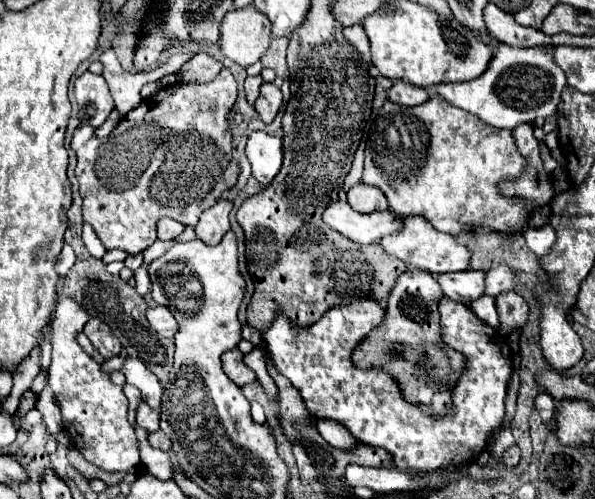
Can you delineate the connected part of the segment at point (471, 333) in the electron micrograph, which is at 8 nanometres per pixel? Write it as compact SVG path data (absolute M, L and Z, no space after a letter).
M359 299L351 305L341 305L333 307L327 311L319 323L313 327L301 329L301 333L295 337L295 331L291 329L291 323L283 317L275 319L271 329L265 333L265 341L271 351L273 365L277 367L279 373L283 373L291 385L301 393L309 413L313 417L321 419L333 419L339 421L341 425L347 427L347 431L359 439L361 443L383 447L393 455L393 461L399 469L415 469L421 473L437 471L441 467L449 465L461 465L469 459L475 459L483 449L487 439L491 437L491 431L501 423L503 413L505 413L505 395L507 395L507 385L513 373L513 355L507 345L507 341L499 335L497 329L489 327L485 321L475 317L475 313L457 301L443 299L441 301L441 333L443 341L447 341L449 347L461 351L467 359L467 369L461 375L459 383L453 389L453 415L447 417L429 417L423 415L415 405L407 403L401 395L393 379L381 371L357 371L351 365L351 351L353 347L371 331L375 329L383 319L383 307L379 303Z

